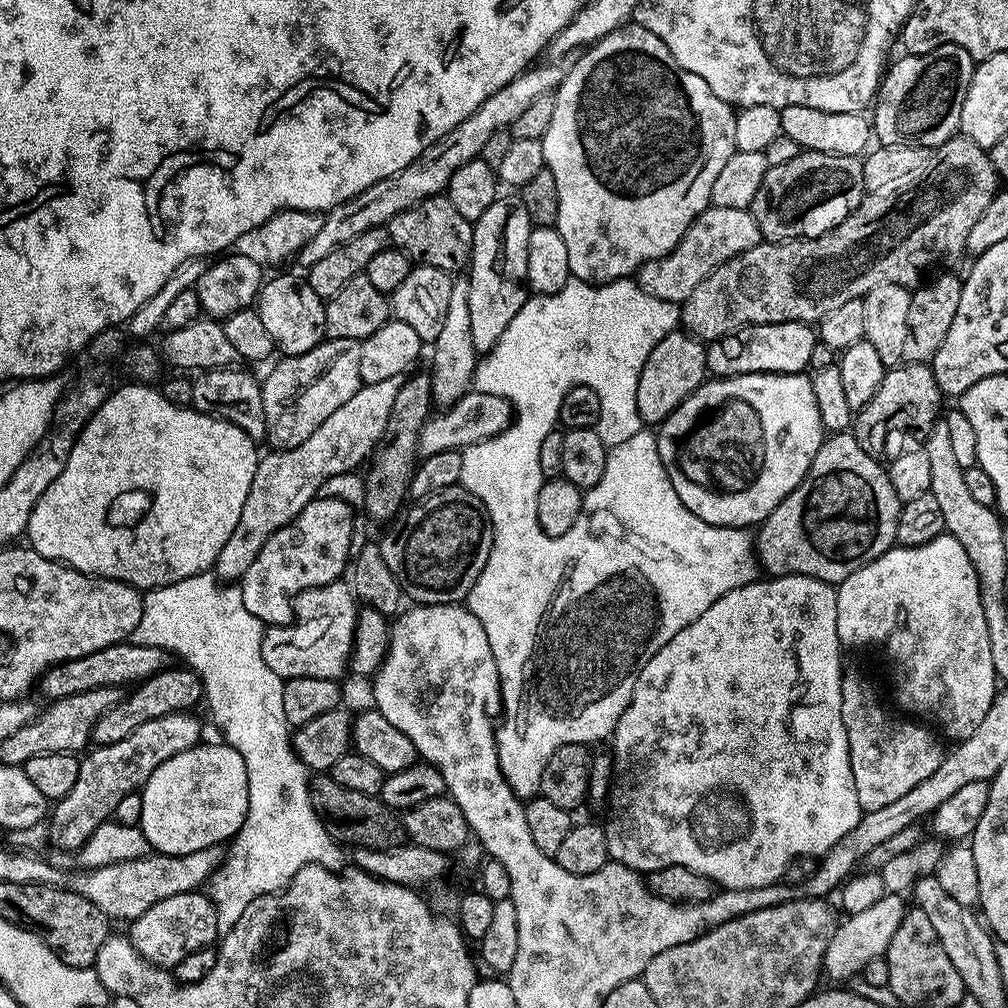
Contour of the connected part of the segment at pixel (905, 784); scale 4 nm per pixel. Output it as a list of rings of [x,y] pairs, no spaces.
[[[843,673],[842,726],[846,726],[848,735],[854,790],[864,812],[873,812],[882,806],[890,806],[890,802],[898,802],[898,798],[902,798],[902,794],[910,794],[918,782],[926,782],[945,758],[945,749],[940,749],[939,742],[927,732],[929,729],[923,723],[911,724],[908,721],[911,719],[896,716],[891,716],[880,705],[875,686],[862,673]]]

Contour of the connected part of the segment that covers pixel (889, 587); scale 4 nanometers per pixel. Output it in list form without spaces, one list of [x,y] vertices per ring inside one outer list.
[[[945,534],[922,546],[893,546],[874,562],[854,570],[854,574],[836,588],[836,597],[836,629],[841,645],[845,649],[873,648],[888,663],[901,713],[917,712],[925,716],[920,718],[929,725],[937,724],[952,742],[970,738],[970,734],[978,730],[996,697],[998,677],[994,661],[990,659],[990,634],[986,630],[978,574],[974,574],[974,566],[966,550],[962,550],[962,542]]]

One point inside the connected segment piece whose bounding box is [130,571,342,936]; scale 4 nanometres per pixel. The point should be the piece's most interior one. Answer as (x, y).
(202, 619)

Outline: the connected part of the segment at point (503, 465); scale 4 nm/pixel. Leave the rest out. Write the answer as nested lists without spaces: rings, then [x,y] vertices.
[[[570,278],[566,286],[562,286],[562,290],[554,294],[529,295],[522,310],[514,314],[510,326],[502,330],[502,338],[498,338],[496,345],[477,359],[476,373],[472,376],[473,384],[480,380],[480,387],[476,391],[498,394],[509,400],[512,403],[514,419],[506,431],[499,432],[497,436],[484,440],[481,444],[465,448],[462,452],[460,484],[467,492],[473,492],[482,501],[488,511],[488,517],[492,519],[490,558],[486,558],[486,566],[482,574],[478,574],[478,582],[474,582],[470,590],[466,607],[472,611],[474,618],[478,618],[478,622],[482,622],[482,630],[486,630],[486,638],[490,642],[490,650],[498,666],[502,705],[502,715],[496,729],[498,762],[506,782],[521,798],[532,798],[539,793],[542,770],[546,762],[550,762],[550,754],[554,754],[558,746],[563,744],[592,746],[595,745],[595,740],[607,741],[615,732],[618,718],[622,718],[630,702],[634,682],[642,666],[646,666],[646,662],[650,662],[650,658],[654,658],[654,654],[658,654],[658,650],[662,650],[662,646],[666,646],[666,642],[670,642],[670,638],[674,638],[678,630],[690,626],[699,616],[706,614],[706,610],[710,610],[710,606],[718,602],[718,598],[722,598],[730,590],[746,586],[757,579],[758,561],[753,533],[746,528],[723,528],[714,526],[710,522],[702,522],[702,518],[686,510],[686,506],[682,506],[682,498],[674,494],[672,483],[666,474],[666,466],[662,466],[662,458],[658,458],[658,442],[652,434],[636,435],[609,451],[606,470],[600,481],[584,492],[584,509],[582,514],[578,514],[578,522],[574,522],[569,532],[561,536],[545,536],[538,522],[538,491],[541,490],[546,479],[539,465],[541,446],[555,431],[554,426],[557,427],[559,423],[562,398],[566,398],[564,376],[580,376],[580,368],[642,368],[646,358],[650,358],[650,350],[654,350],[654,346],[658,346],[658,342],[662,342],[662,338],[666,338],[666,334],[673,332],[679,324],[679,304],[654,298],[647,290],[640,287],[639,283],[631,279],[614,280],[611,284],[588,284],[585,280]]]

